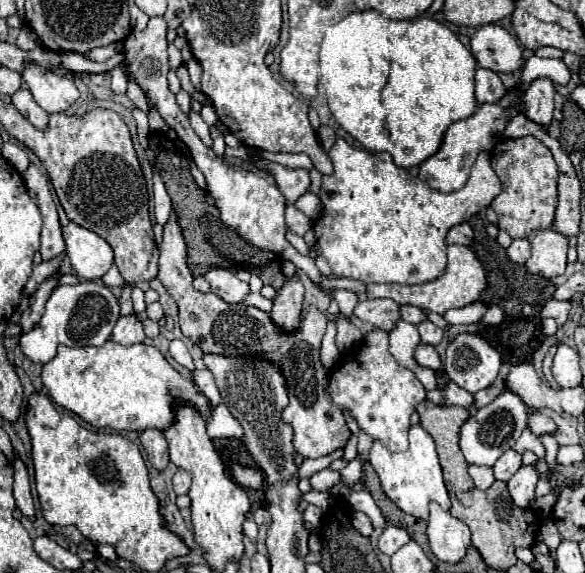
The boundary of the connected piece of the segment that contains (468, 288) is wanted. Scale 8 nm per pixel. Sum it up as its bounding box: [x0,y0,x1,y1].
[367,246,487,314]

